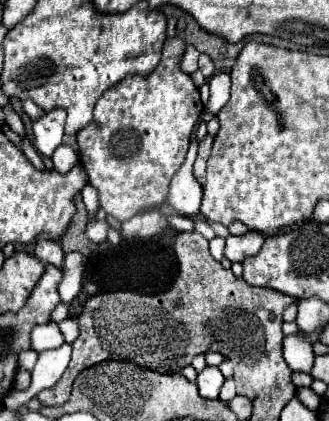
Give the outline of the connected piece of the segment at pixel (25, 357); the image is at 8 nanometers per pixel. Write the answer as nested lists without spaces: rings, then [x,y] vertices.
[[[30,349],[30,351],[20,351],[20,359],[18,359],[20,369],[32,371],[34,365],[36,365],[36,361],[38,361],[38,353],[36,353],[34,349]]]

